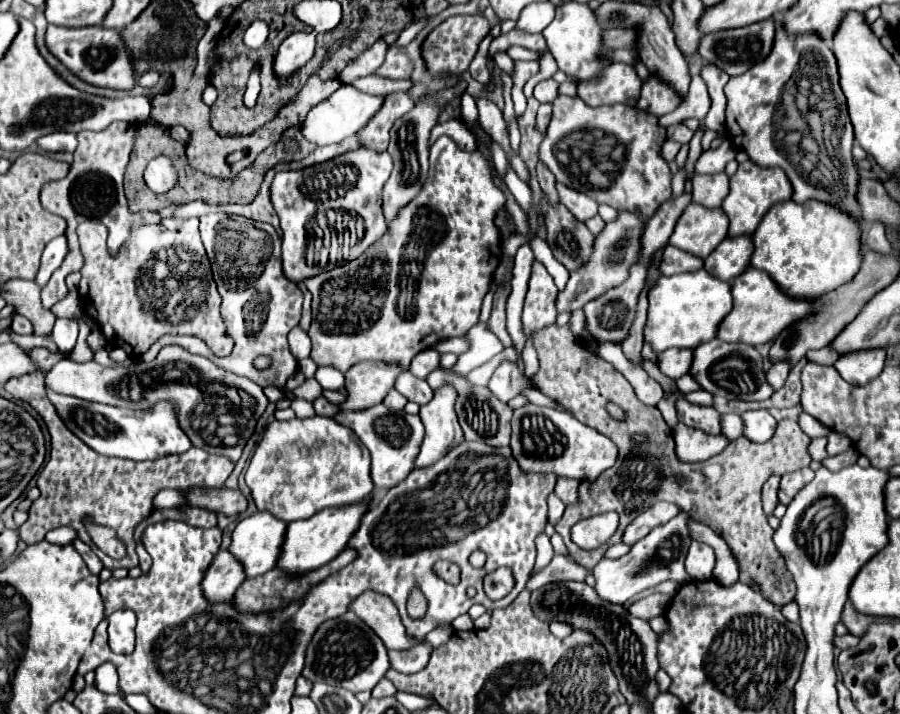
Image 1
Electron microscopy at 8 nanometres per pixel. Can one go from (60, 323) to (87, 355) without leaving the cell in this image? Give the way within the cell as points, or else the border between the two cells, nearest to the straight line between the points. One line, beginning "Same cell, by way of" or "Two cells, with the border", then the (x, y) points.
Two cells, with the border (70, 352), (75, 347), (78, 338), (78, 319)

